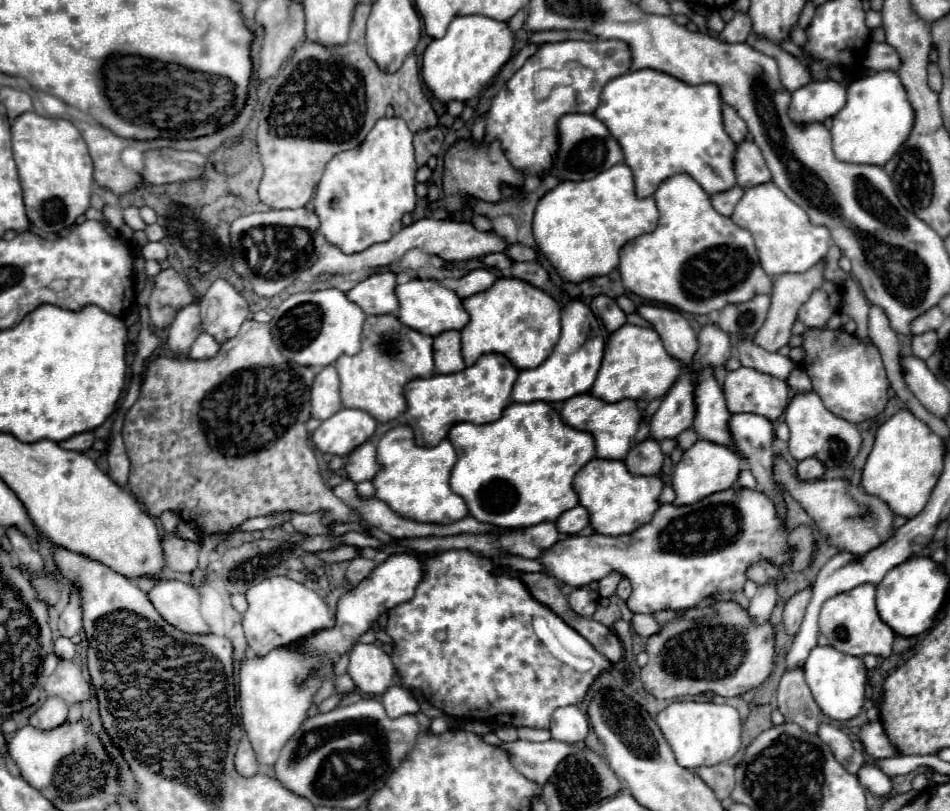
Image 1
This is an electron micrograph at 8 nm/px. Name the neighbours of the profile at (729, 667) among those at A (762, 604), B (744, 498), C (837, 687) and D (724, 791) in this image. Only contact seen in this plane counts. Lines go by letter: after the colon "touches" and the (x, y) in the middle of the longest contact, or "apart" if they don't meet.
A: touches (753, 621)
B: touches (666, 609)
C: apart
D: apart

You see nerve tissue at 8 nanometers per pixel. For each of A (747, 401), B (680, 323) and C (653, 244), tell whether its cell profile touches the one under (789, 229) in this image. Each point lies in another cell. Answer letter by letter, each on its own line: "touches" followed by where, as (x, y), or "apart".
A: apart
B: apart
C: touches (754, 244)

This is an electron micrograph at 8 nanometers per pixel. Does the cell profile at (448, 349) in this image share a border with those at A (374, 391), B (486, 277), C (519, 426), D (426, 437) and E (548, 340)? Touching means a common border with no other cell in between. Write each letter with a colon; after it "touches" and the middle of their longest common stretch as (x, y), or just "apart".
A: touches (432, 356)
B: apart
C: apart
D: touches (452, 372)
E: touches (460, 350)

